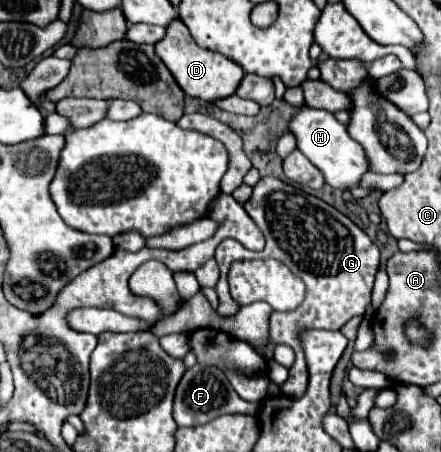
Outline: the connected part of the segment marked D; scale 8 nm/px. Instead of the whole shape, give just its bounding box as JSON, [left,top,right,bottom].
[155,19,245,101]

